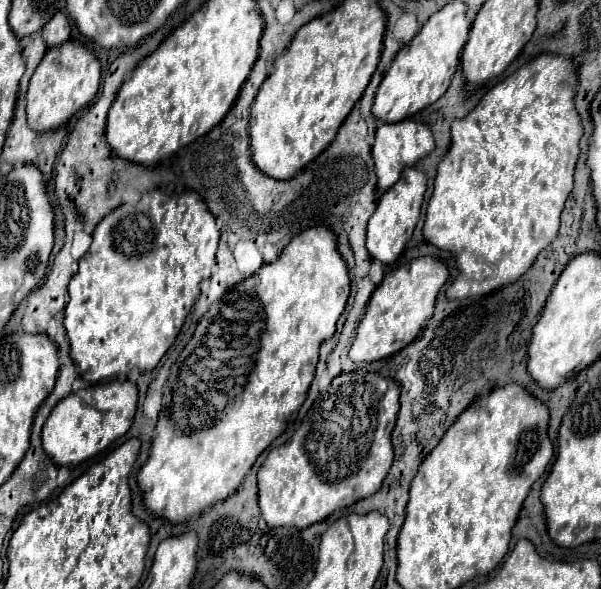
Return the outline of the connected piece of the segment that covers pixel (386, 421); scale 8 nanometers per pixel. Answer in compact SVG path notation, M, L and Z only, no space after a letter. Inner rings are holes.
M348 372L336 376L326 390L320 392L312 408L302 420L302 426L294 436L270 450L258 472L258 504L268 526L294 526L306 528L322 522L332 512L368 498L378 492L382 480L392 466L390 434L400 410L400 384L392 378L384 378L378 372Z

